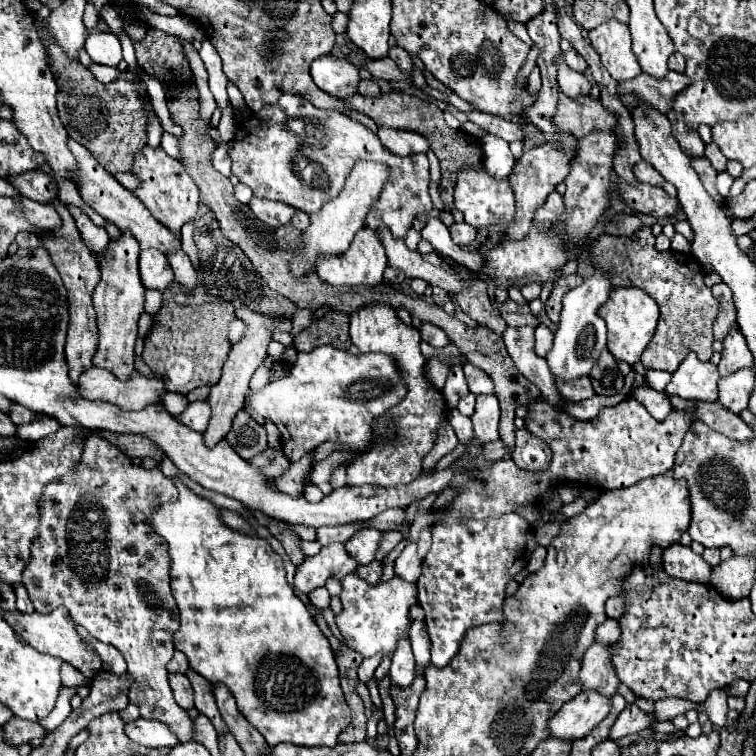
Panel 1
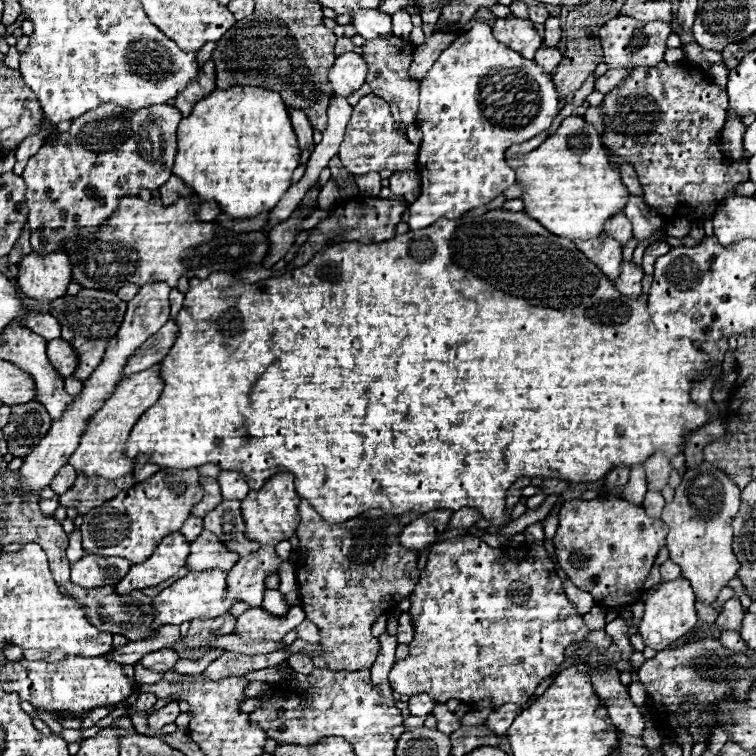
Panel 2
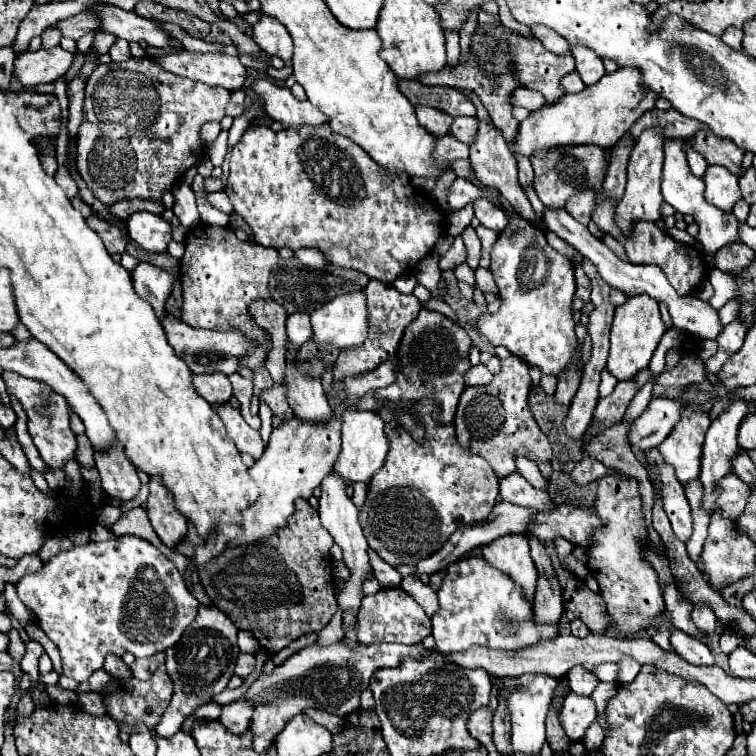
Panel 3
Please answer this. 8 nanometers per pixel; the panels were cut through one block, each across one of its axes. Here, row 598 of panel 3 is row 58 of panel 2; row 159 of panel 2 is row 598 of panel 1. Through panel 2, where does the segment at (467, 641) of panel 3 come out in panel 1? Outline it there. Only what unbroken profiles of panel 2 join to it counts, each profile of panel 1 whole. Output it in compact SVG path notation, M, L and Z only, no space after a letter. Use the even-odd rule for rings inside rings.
M508 512L498 518L486 518L486 520L462 518L460 522L448 518L432 528L432 546L422 562L422 576L418 578L416 586L418 586L418 604L426 612L424 622L432 640L430 654L432 654L432 664L436 668L444 668L446 664L450 664L450 660L458 654L460 642L464 640L470 628L492 624L492 622L502 624L506 620L502 610L506 598L506 586L522 568L526 568L528 558L536 548L538 542L534 538L530 524L516 512Z

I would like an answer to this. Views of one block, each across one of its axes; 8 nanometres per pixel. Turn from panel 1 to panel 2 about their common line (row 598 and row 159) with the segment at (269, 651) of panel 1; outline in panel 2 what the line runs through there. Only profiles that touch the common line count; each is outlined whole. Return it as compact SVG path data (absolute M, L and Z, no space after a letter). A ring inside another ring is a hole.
M234 86L228 90L214 90L180 122L178 154L172 172L192 188L200 202L216 200L220 210L230 218L254 218L262 212L270 212L292 186L292 174L300 164L300 156L302 152L298 150L298 140L280 94L254 86Z

